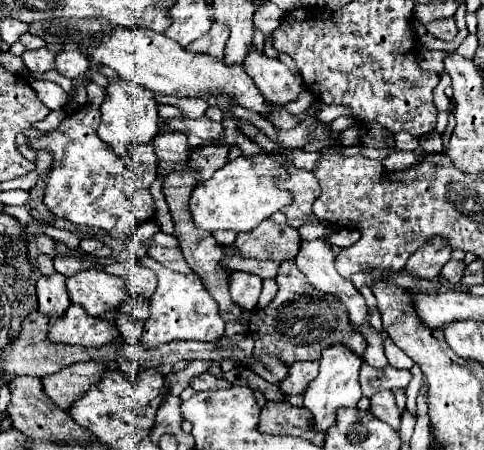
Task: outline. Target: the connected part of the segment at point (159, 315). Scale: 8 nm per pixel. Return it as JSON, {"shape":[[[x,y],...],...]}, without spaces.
{"shape":[[[148,257],[143,258],[143,265],[153,269],[157,275],[157,289],[149,297],[149,319],[145,321],[145,331],[141,337],[141,345],[145,349],[159,347],[163,343],[175,341],[175,339],[197,339],[197,341],[217,341],[221,339],[225,325],[219,313],[217,301],[211,297],[211,293],[205,289],[203,281],[195,275],[183,275],[177,271],[171,271],[157,261]]]}

